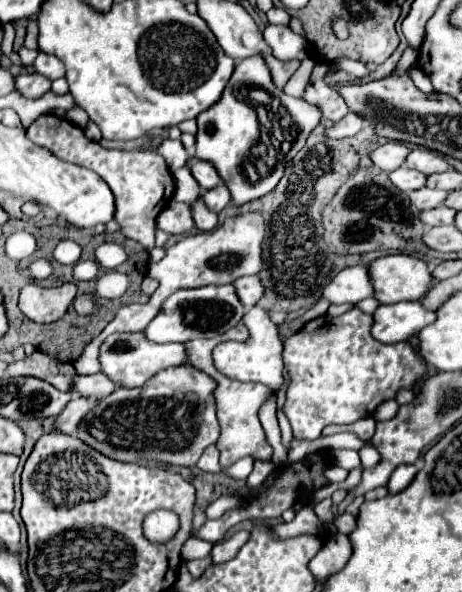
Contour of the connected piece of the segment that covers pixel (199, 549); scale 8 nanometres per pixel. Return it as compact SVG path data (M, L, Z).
M189 538L181 549L181 555L187 551L189 559L201 559L210 554L213 545L209 542L198 540L197 538Z

